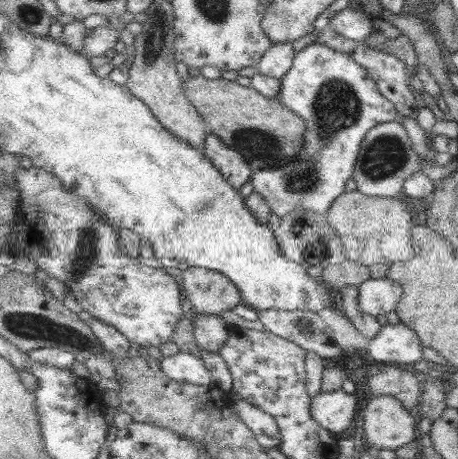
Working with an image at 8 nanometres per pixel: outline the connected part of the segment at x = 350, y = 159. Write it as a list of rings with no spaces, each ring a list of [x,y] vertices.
[[[319,42],[309,44],[296,52],[293,67],[280,80],[282,88],[279,100],[307,123],[307,135],[305,135],[307,139],[294,162],[264,170],[254,169],[250,182],[253,184],[254,191],[268,201],[272,213],[281,218],[303,209],[327,214],[333,202],[345,193],[345,183],[353,178],[367,134],[381,123],[398,120],[401,114],[393,102],[379,91],[377,82],[368,74],[365,67],[359,65],[346,53],[331,49],[331,46]]]

